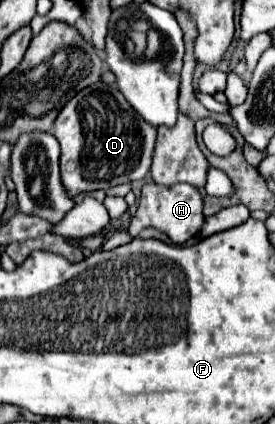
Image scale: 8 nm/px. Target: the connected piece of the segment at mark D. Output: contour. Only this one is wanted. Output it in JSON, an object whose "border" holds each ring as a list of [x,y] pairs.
{"border":[[[98,83],[94,87],[86,87],[78,91],[70,99],[70,103],[66,103],[66,107],[58,113],[54,121],[54,137],[60,141],[62,147],[60,175],[62,175],[62,185],[66,187],[70,199],[74,199],[78,193],[110,189],[120,183],[144,179],[150,173],[154,143],[156,143],[156,127],[144,123],[144,119],[134,111],[134,107],[130,107],[126,97],[114,87],[106,87]]]}

